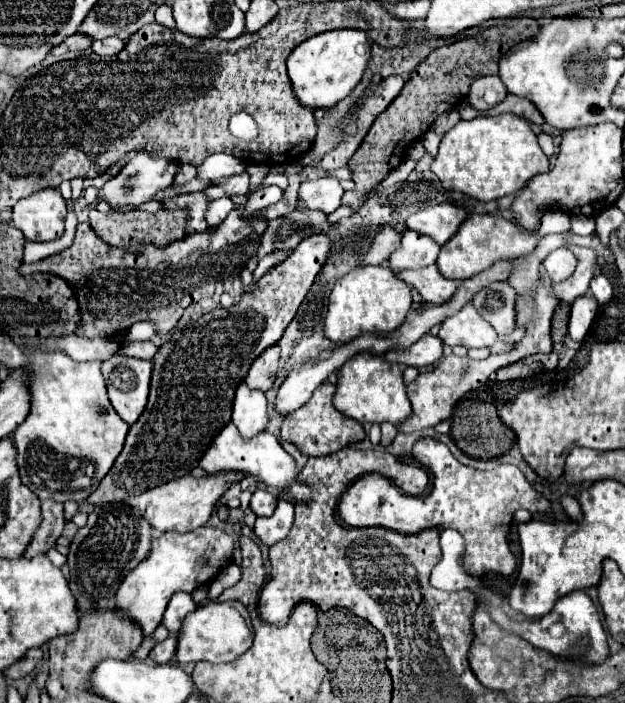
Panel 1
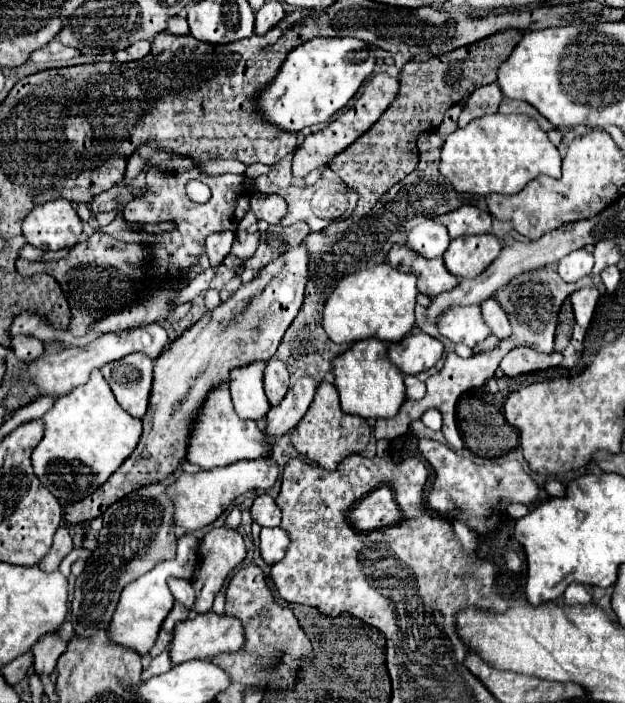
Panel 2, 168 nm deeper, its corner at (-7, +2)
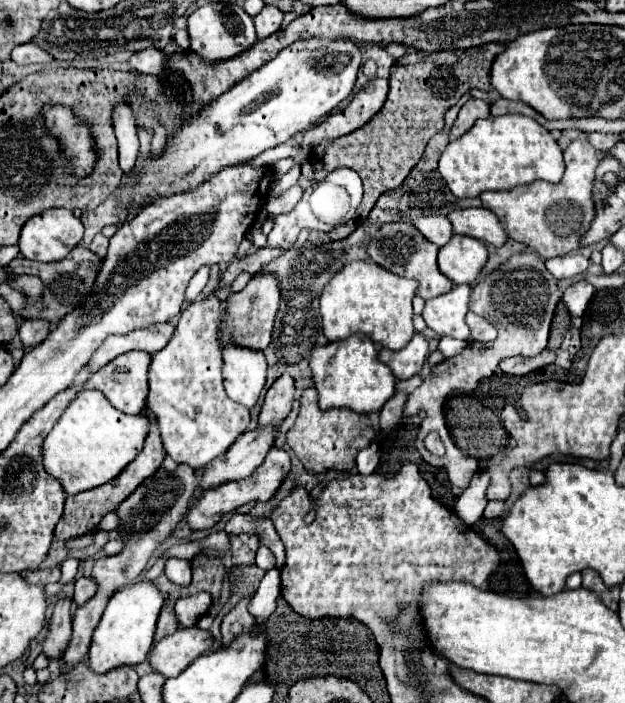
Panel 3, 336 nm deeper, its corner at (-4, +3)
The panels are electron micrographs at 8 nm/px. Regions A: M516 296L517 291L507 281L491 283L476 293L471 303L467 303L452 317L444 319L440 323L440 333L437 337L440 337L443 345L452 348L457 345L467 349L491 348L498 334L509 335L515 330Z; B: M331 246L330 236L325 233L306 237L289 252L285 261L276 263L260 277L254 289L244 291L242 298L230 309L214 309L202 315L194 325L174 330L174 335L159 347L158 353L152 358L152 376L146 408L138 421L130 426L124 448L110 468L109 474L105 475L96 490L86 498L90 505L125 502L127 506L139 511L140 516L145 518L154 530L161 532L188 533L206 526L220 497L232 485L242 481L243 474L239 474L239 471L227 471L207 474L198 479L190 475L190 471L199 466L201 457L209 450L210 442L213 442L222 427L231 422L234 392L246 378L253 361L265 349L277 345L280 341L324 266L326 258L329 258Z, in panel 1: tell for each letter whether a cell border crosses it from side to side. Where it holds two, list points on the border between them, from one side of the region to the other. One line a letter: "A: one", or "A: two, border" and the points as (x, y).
A: two, border (471, 301), (475, 310), (497, 334)
B: two, border (189, 474), (184, 474), (148, 488), (140, 494), (129, 496), (125, 501)

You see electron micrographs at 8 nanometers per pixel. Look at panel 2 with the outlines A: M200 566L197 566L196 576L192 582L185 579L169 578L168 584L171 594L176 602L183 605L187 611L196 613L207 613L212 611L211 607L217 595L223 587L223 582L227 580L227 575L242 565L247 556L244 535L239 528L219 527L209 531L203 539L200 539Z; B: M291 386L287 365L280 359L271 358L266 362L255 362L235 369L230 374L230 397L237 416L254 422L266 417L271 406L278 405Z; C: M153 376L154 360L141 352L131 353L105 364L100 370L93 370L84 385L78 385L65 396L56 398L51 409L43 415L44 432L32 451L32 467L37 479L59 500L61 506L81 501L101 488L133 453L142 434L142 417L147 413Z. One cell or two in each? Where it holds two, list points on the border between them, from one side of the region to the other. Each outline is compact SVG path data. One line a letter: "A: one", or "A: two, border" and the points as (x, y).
A: two, border (192, 582), (195, 593), (192, 610)
B: two, border (266, 362), (262, 372), (262, 382), (266, 399), (271, 405)
C: two, border (100, 370), (115, 400), (132, 416), (141, 418)

